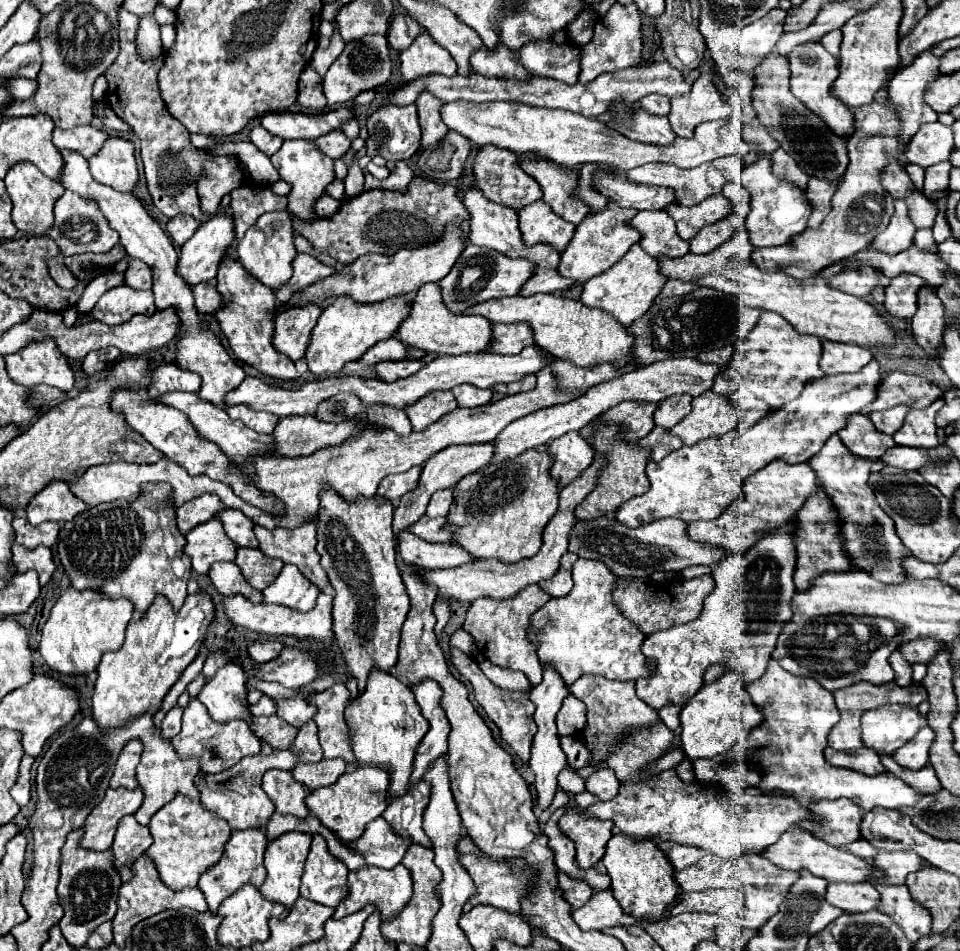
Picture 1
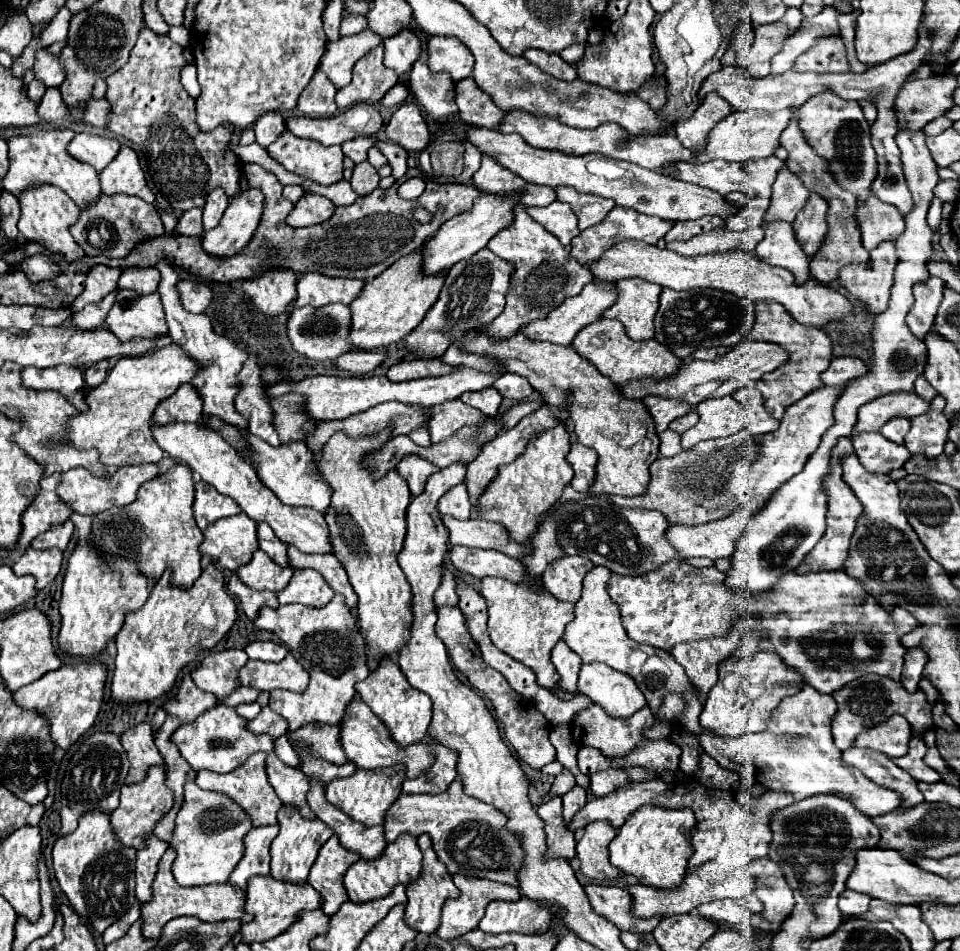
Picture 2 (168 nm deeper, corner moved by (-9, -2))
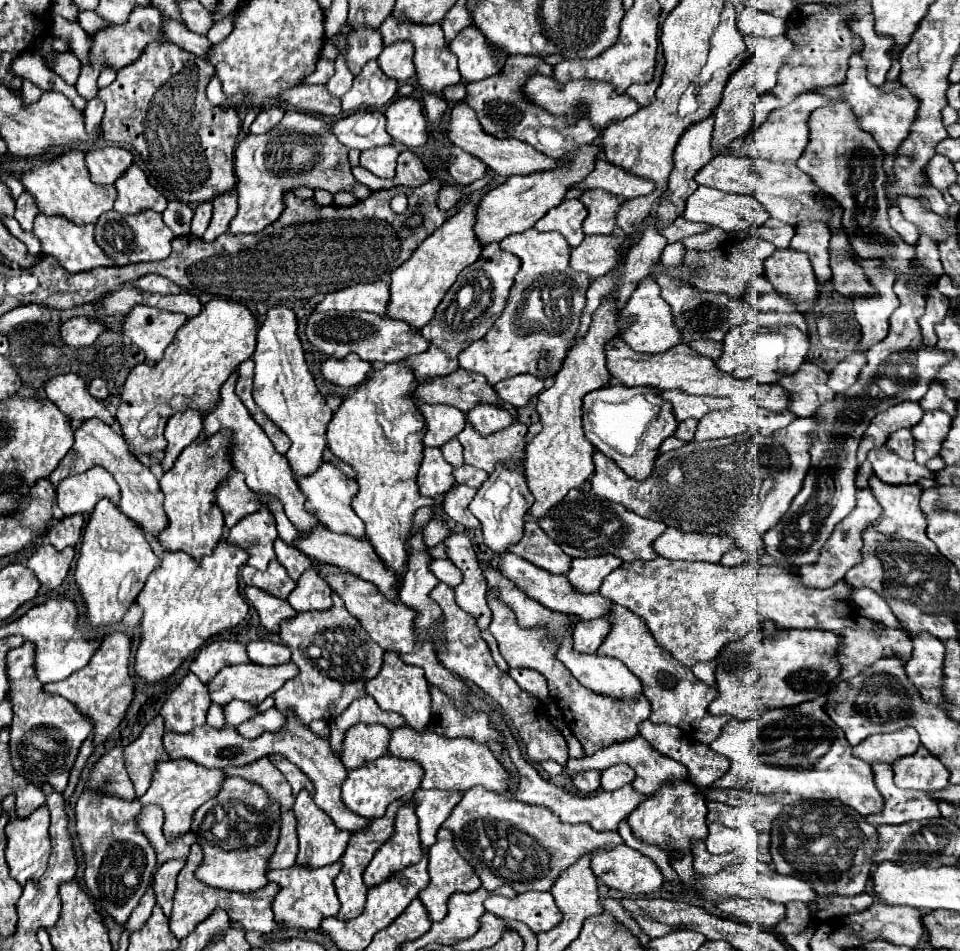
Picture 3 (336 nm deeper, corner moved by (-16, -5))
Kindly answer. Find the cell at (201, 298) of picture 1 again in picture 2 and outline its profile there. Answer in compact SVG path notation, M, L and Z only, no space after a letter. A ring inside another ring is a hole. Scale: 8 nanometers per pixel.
M181 281L179 291L183 307L193 313L205 313L213 301L213 289L203 281Z

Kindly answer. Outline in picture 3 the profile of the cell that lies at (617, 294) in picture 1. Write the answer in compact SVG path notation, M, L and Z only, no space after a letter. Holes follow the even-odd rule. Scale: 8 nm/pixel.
M646 278L644 282L640 282L640 286L636 288L636 292L632 294L632 298L626 302L624 310L622 310L626 316L634 316L636 322L626 328L622 332L622 340L636 352L646 352L646 354L660 354L660 352L666 352L670 350L672 346L680 344L682 342L682 334L678 332L678 328L674 326L674 316L672 316L672 310L670 306L662 300L660 296L660 288L656 284L654 278Z

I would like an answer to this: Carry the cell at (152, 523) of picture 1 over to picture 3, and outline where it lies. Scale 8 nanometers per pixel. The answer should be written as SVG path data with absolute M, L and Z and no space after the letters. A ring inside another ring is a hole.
M220 430L204 440L192 442L176 458L172 470L168 470L162 476L160 488L166 494L164 510L168 514L170 524L160 532L158 542L166 550L182 550L194 556L196 560L200 560L204 554L212 554L214 546L222 538L224 516L216 504L214 490L224 480L228 480L228 474L232 470L232 458L228 454L232 450L232 436L234 436L232 430ZM208 442L214 442L214 452L212 452L212 444Z

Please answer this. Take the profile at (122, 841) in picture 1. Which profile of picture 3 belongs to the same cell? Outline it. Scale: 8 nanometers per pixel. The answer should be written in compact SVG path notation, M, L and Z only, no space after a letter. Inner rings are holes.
M168 860L156 874L154 878L154 892L156 892L156 902L164 910L166 916L170 916L172 910L172 900L176 892L176 876L184 868L184 860Z

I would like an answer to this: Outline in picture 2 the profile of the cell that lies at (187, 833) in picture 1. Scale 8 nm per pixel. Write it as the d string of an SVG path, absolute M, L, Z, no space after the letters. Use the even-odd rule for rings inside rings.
M195 781L185 783L185 801L177 813L171 847L177 857L173 861L173 877L179 885L209 885L227 883L243 853L243 837L251 829L249 817L237 803L213 791L201 791Z

